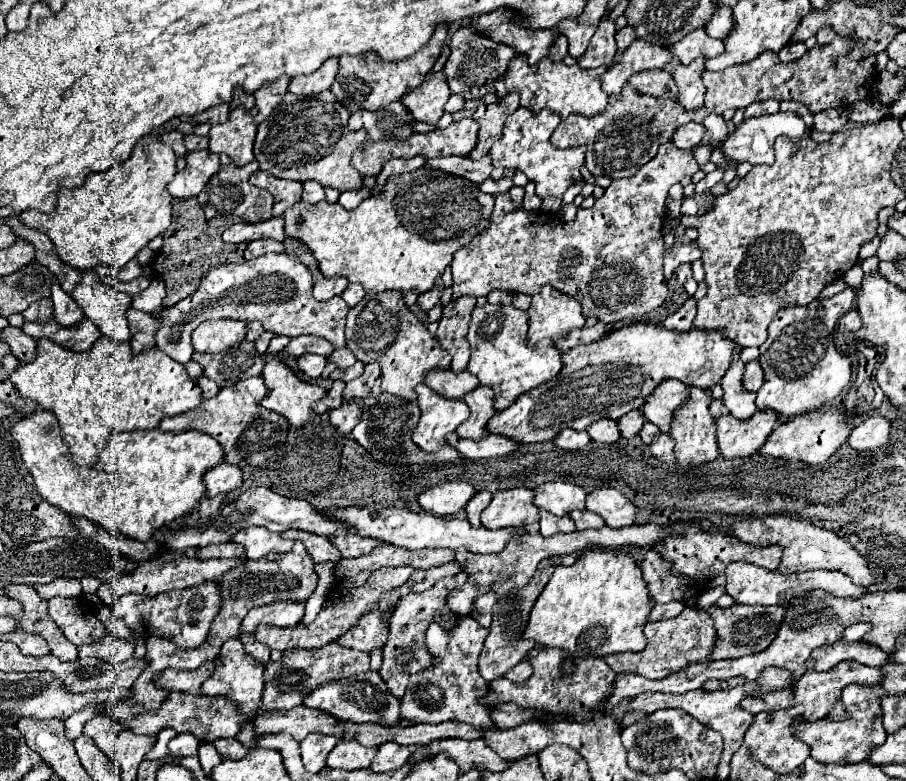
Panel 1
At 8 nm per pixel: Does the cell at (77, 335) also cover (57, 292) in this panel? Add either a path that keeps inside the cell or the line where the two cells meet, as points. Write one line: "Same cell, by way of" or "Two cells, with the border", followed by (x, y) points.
Two cells, with the border (53, 319), (62, 326), (72, 327), (73, 325), (78, 325), (80, 324), (80, 322), (83, 322), (85, 320), (85, 317)

